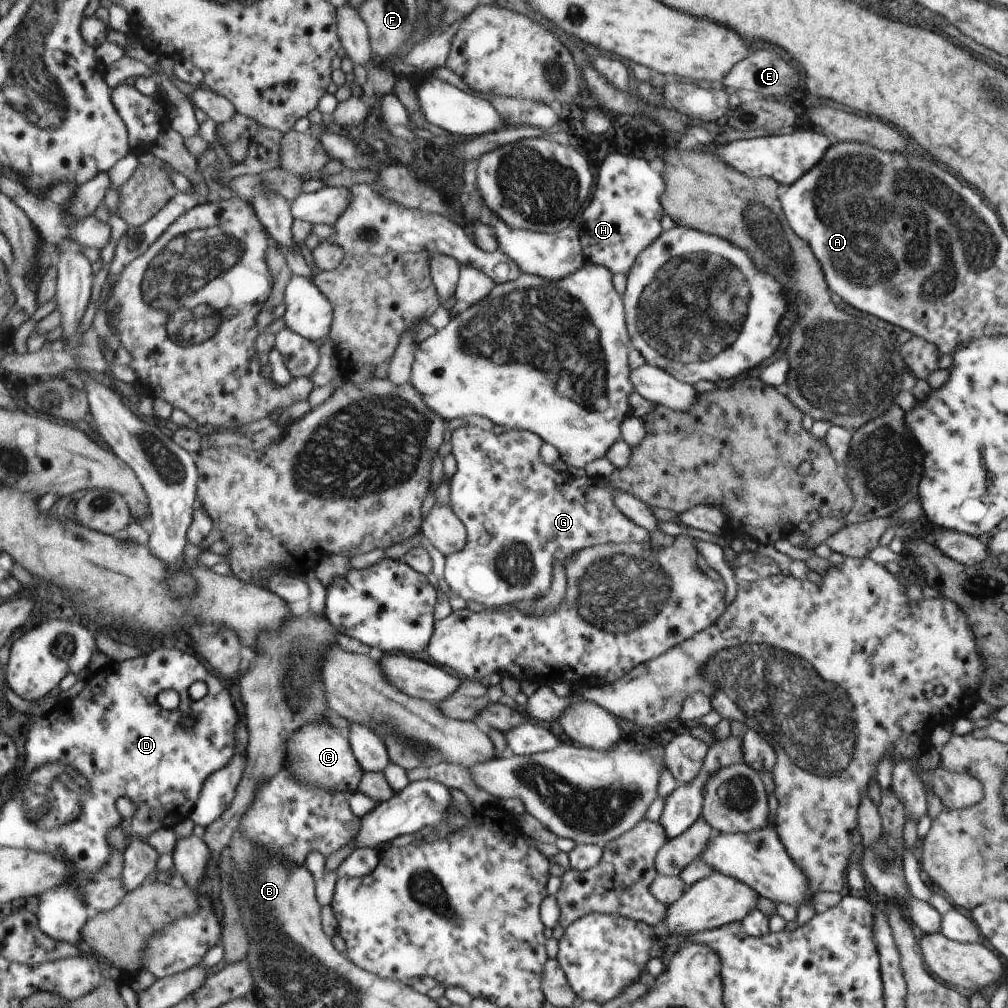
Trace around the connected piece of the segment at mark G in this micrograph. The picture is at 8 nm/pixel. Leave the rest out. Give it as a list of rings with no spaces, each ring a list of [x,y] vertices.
[[[464,423],[457,424],[455,430],[452,432],[452,455],[455,460],[455,474],[452,476],[452,498],[451,508],[455,512],[460,522],[467,528],[467,541],[465,547],[457,553],[446,557],[445,579],[453,593],[465,602],[473,601],[477,604],[483,604],[488,608],[493,608],[496,605],[507,605],[514,607],[517,602],[534,602],[543,596],[549,590],[549,582],[551,582],[551,568],[553,562],[561,562],[562,564],[568,557],[572,557],[574,553],[580,553],[582,549],[588,549],[591,546],[606,544],[611,542],[614,544],[639,544],[640,546],[650,544],[648,532],[643,527],[636,526],[631,519],[625,518],[623,514],[615,506],[613,506],[613,493],[607,480],[599,479],[593,480],[590,477],[581,476],[569,482],[569,498],[579,498],[579,500],[565,500],[563,494],[563,482],[565,478],[559,472],[553,472],[547,464],[541,462],[539,456],[539,448],[543,444],[543,440],[539,435],[528,432],[527,430],[508,430],[501,432],[501,434],[493,434],[492,431],[485,432],[474,426],[468,426]]]

